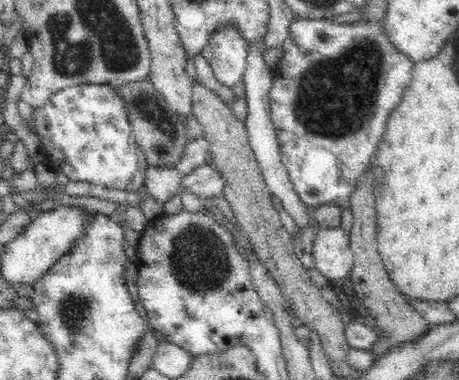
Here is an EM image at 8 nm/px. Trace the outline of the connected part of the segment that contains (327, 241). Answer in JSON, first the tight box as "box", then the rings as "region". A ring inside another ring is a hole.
{"box":[312,227,353,288],"region":[[[341,227],[314,231],[312,258],[316,268],[335,288],[350,276],[353,253],[350,249],[350,235]]]}

